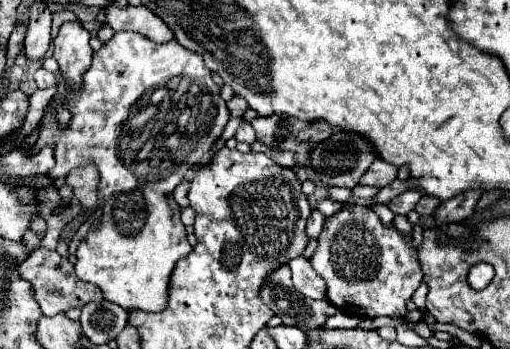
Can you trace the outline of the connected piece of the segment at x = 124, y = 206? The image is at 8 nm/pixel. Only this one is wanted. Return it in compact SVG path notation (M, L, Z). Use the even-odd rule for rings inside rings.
M117 31L99 51L93 53L93 65L83 77L83 89L65 99L73 117L67 129L55 127L55 101L45 115L39 147L55 143L55 167L51 179L67 177L67 173L79 165L97 165L101 173L99 207L101 227L89 231L77 247L75 273L97 285L103 291L103 299L117 303L125 311L159 313L167 307L169 279L175 263L191 253L187 233L181 223L181 209L173 199L173 189L183 181L183 173L217 141L223 127L229 121L229 111L223 99L219 99L219 87L211 79L211 71L205 67L203 57L179 45L175 39L169 43L155 43L139 33ZM171 155L191 155L183 159L171 159Z

